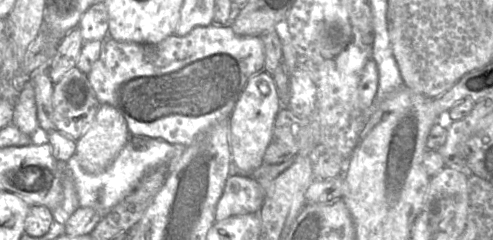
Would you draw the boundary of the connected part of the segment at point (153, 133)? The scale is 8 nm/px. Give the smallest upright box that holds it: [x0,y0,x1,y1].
[87,24,264,148]

